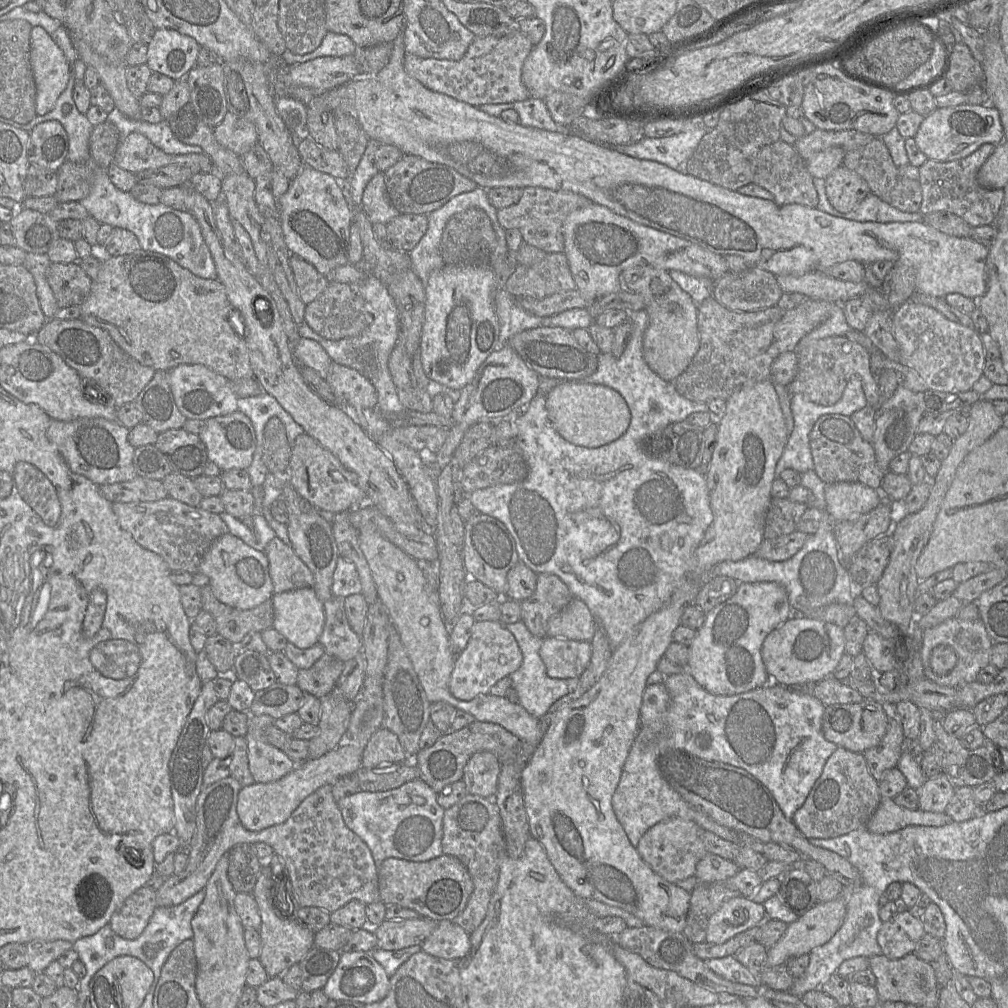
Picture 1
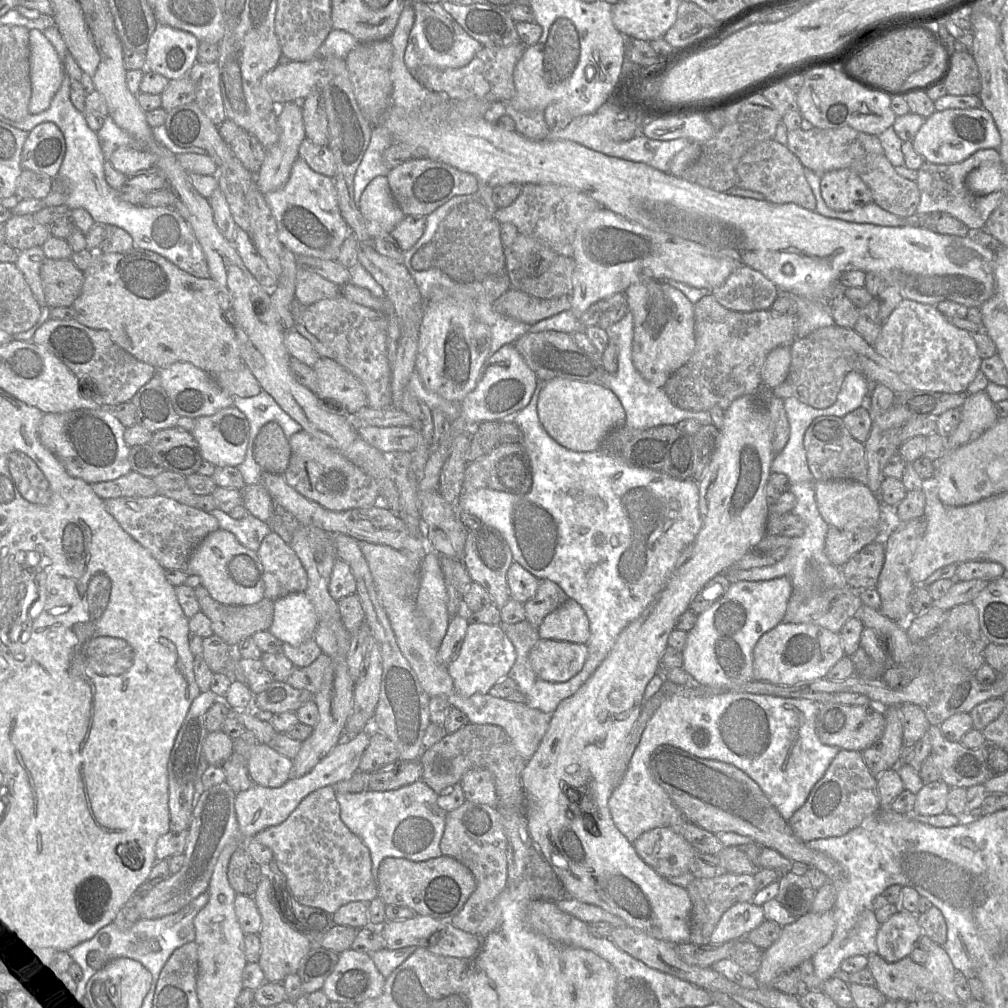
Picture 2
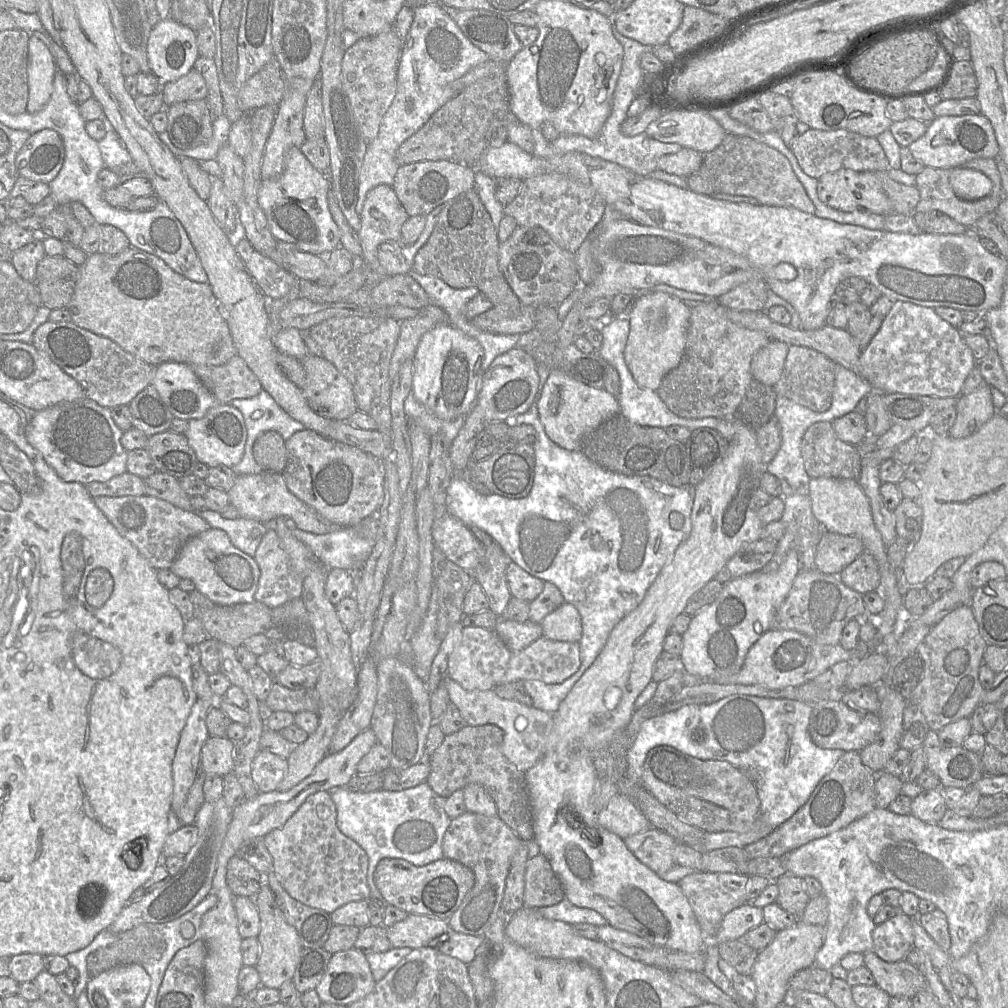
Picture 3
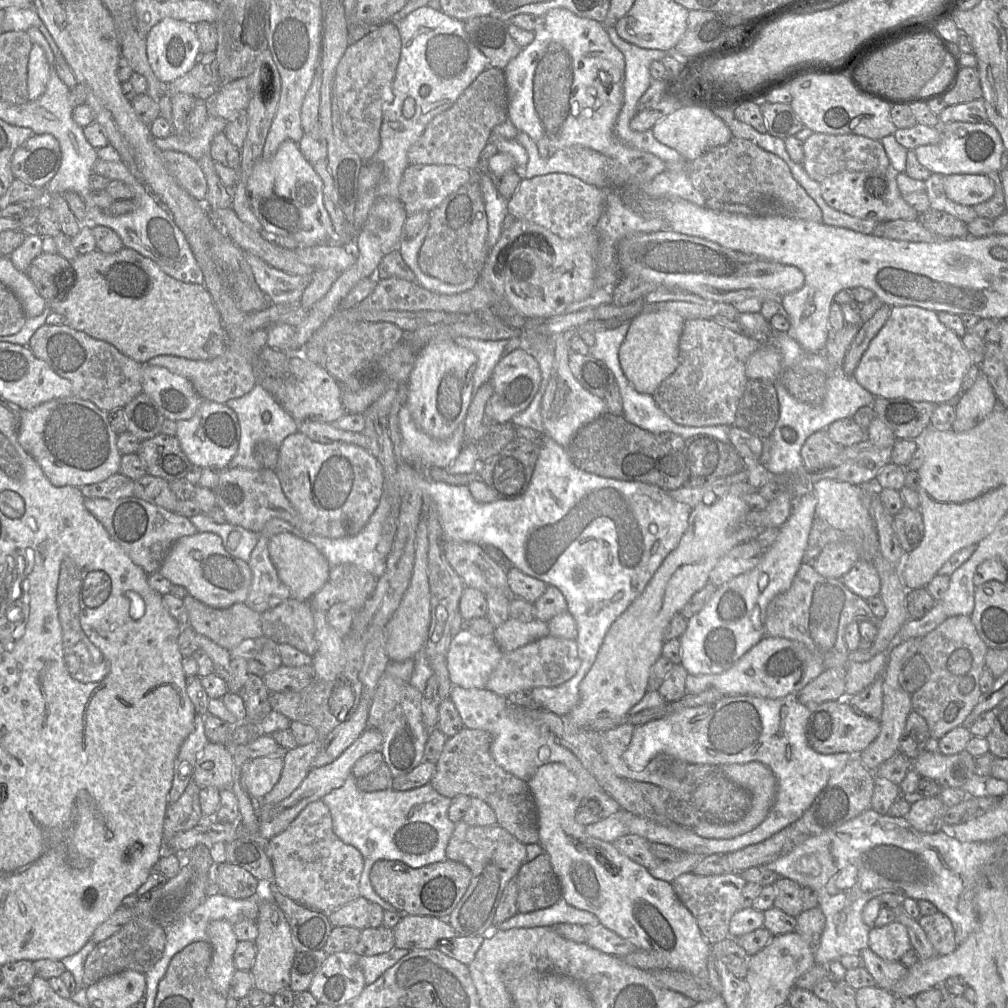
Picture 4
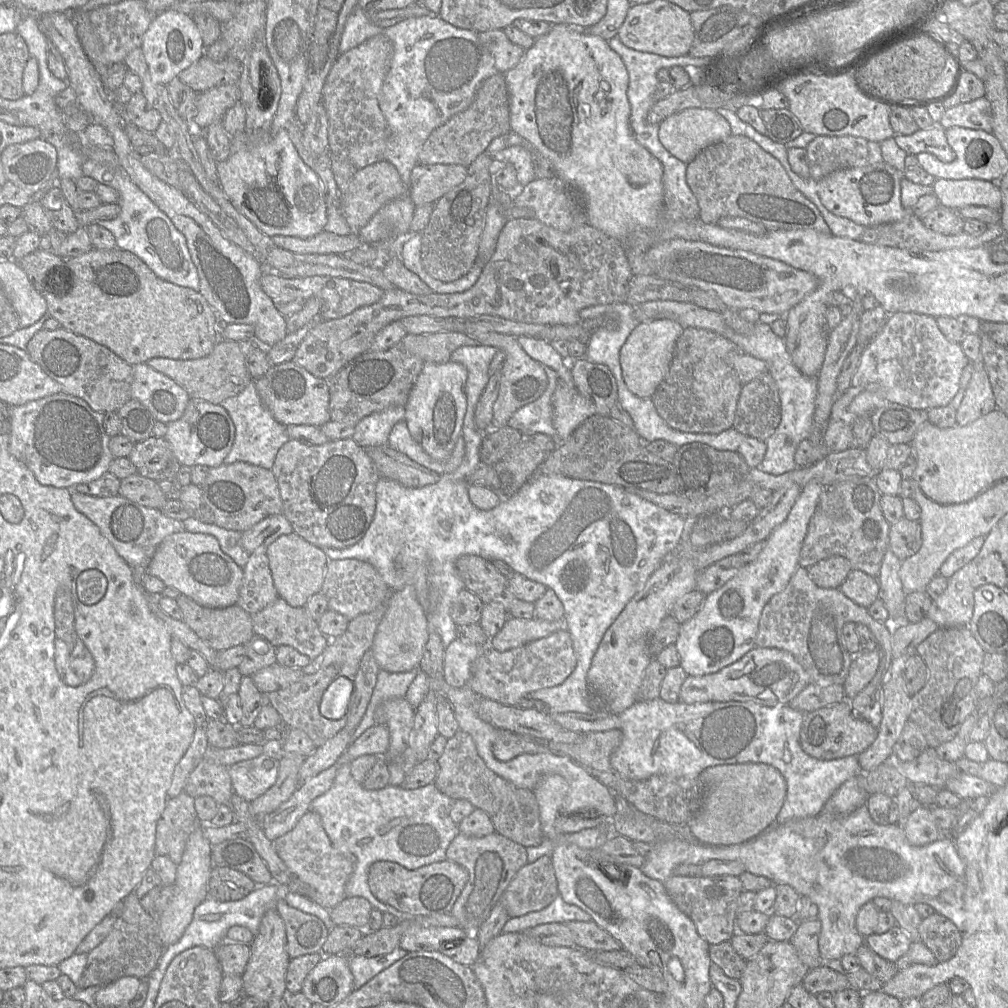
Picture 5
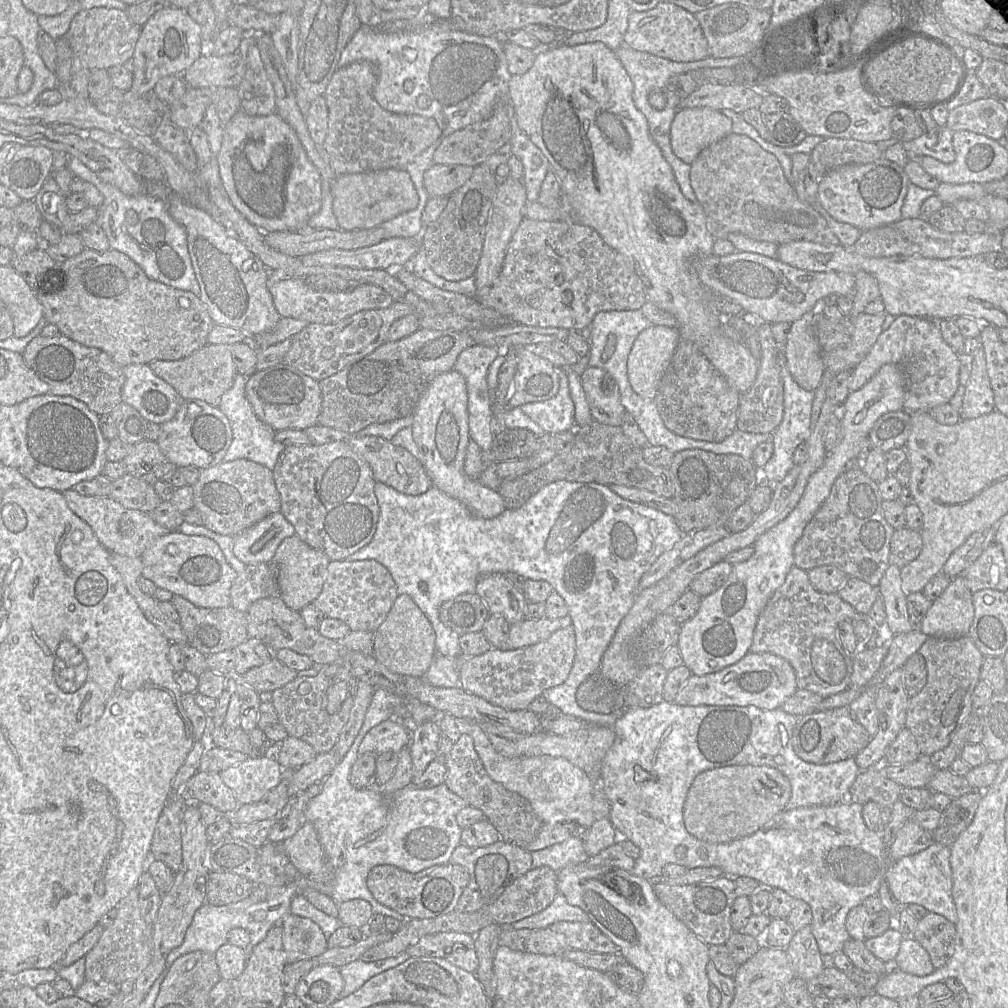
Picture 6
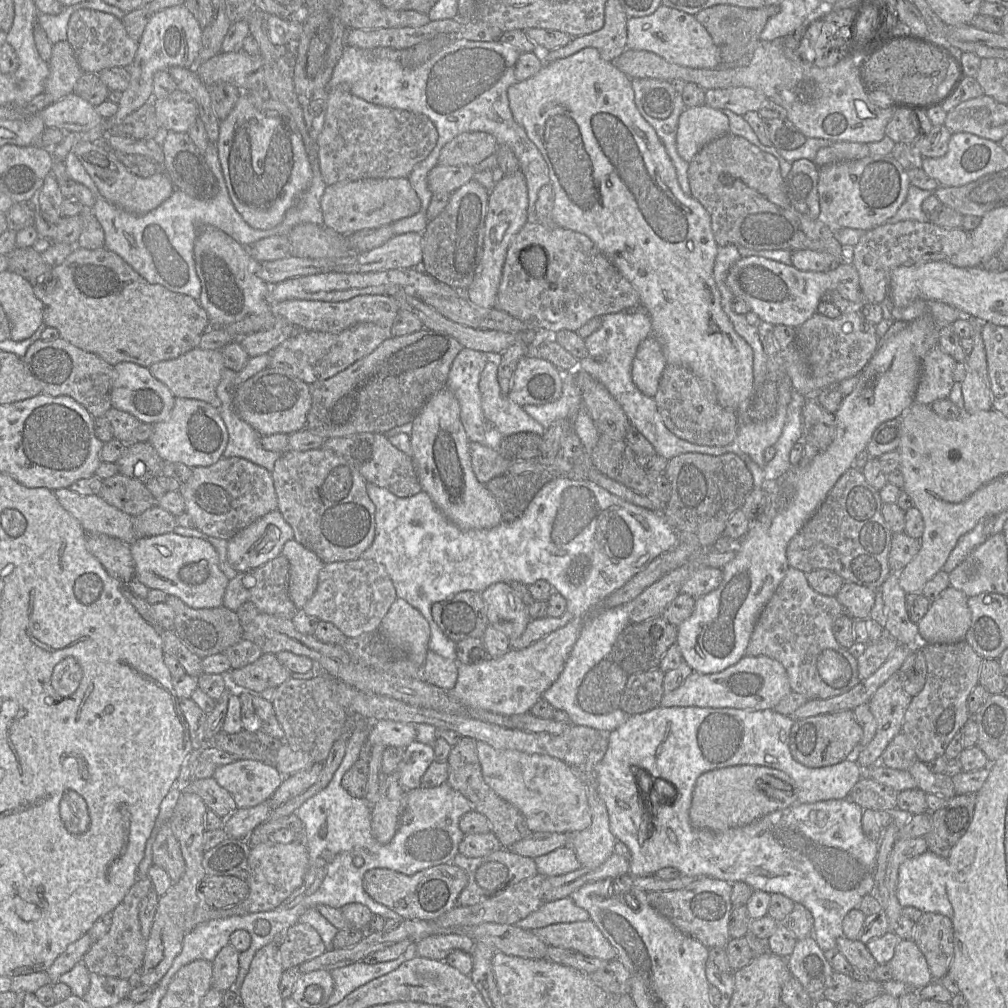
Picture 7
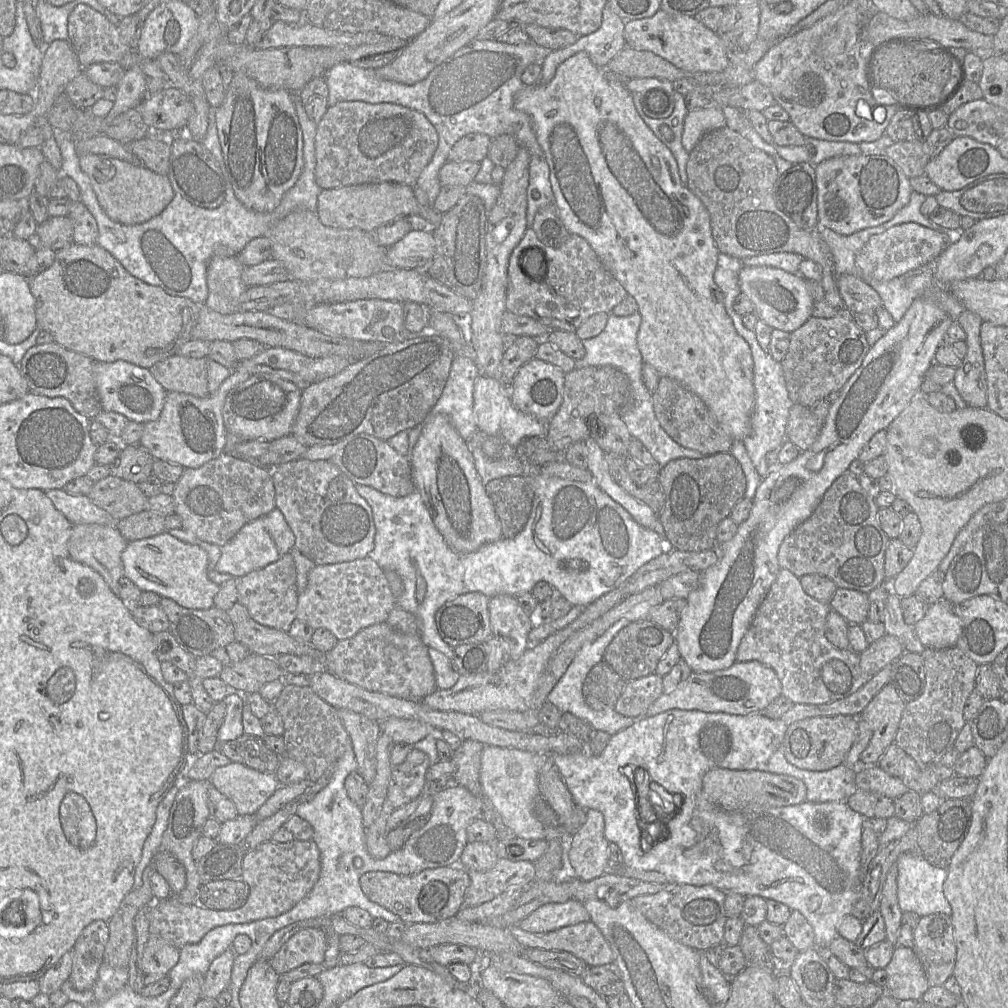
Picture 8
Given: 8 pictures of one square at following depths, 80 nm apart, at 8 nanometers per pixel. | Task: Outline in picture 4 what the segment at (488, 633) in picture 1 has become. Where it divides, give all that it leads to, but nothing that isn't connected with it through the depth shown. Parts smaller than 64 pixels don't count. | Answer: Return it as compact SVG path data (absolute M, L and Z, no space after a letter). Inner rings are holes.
M459 630L451 639L446 665L453 686L485 689L503 652L491 636Z

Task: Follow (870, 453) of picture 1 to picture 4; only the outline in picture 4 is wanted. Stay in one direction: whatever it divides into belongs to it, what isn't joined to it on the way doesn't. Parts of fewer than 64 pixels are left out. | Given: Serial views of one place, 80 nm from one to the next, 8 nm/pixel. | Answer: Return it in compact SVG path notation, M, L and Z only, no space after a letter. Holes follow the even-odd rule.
M827 429L814 432L805 440L800 452L806 471L814 473L831 466L844 448L830 439Z

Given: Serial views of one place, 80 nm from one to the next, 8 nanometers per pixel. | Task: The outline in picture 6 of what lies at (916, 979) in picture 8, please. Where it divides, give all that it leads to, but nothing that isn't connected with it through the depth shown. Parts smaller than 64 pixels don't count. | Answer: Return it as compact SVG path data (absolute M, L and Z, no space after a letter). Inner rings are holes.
M913 937L903 938L895 960L899 969L909 974L925 976L935 970L928 952Z

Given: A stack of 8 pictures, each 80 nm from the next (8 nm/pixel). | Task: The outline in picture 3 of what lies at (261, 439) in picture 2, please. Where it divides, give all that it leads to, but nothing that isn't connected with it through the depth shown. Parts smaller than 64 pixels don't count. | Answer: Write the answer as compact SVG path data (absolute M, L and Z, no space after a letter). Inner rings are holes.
M265 431L254 441L253 458L263 472L283 472L287 465L285 442L276 431Z

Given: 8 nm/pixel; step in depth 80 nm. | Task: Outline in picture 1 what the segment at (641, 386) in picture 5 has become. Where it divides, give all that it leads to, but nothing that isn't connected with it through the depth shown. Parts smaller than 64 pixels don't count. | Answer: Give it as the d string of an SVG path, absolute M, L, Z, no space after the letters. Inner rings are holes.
M650 265L634 266L620 274L622 289L642 296L649 322L643 337L643 356L652 371L667 382L675 380L699 348L697 305L671 278L668 271Z

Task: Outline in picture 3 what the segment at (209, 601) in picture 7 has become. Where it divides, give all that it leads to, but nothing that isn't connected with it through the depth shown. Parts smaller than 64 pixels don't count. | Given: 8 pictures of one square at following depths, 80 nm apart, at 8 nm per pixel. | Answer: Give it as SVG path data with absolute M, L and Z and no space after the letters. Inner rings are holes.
M209 528L190 538L169 568L181 579L193 581L195 589L215 604L229 606L255 601L260 569L253 556L235 547L229 535L218 528Z

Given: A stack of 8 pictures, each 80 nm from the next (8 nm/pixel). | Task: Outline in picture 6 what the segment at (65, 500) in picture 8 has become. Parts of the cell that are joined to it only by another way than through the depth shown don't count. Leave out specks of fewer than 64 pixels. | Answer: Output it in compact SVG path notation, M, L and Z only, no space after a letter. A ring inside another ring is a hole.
M72 488L62 494L69 508L92 528L100 543L110 552L140 557L154 540L171 532L156 523L149 513L127 509L108 496L81 495Z

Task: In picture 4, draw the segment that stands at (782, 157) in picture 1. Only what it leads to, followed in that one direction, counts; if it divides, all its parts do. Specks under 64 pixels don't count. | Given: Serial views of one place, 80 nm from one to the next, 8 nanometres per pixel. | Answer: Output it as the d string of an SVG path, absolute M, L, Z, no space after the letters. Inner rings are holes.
M732 137L726 144L706 151L689 163L689 178L705 200L745 205L755 213L755 217L782 217L822 222L821 209L794 179L786 162L748 139Z

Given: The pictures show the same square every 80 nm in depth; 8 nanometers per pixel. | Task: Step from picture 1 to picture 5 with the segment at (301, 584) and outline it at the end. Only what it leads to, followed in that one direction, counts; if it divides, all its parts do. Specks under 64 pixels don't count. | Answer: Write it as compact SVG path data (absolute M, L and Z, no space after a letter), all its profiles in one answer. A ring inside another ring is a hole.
M266 553L250 554L243 570L237 605L252 615L274 602L279 596Z

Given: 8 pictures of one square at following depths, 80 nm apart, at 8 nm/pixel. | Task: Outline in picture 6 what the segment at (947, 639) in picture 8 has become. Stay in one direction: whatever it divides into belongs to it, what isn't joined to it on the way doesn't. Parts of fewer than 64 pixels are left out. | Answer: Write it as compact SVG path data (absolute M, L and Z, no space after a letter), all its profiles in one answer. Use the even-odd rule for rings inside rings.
M962 576L951 579L920 623L919 629L928 637L955 639L968 635L974 618L973 593Z

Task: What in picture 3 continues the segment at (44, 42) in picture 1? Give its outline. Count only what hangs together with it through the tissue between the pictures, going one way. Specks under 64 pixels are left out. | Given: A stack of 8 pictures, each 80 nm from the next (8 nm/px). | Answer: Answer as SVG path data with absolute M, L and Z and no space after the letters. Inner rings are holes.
M30 35L28 43L28 61L27 61L27 76L28 76L28 103L26 111L34 113L47 104L52 91L53 79L56 71L56 62L49 48L36 36Z

